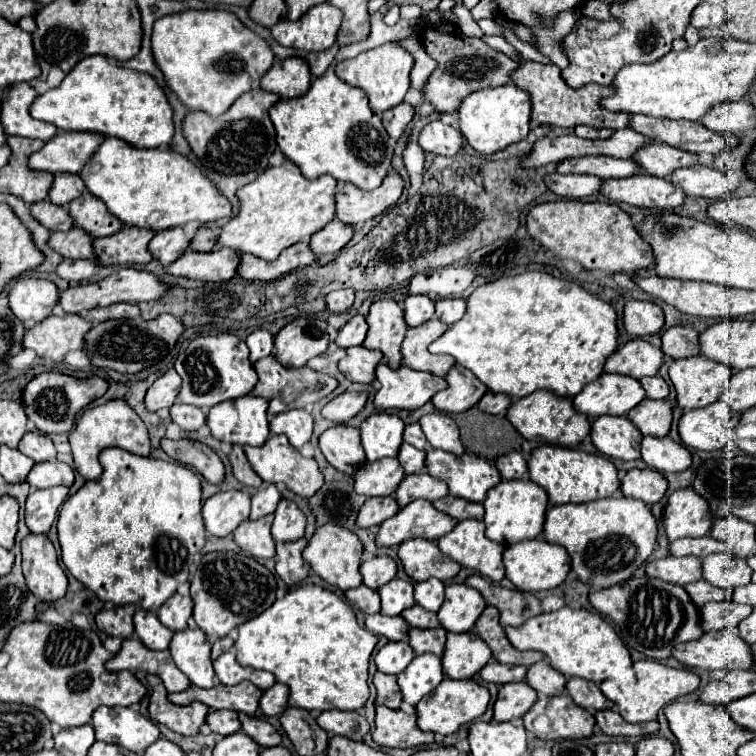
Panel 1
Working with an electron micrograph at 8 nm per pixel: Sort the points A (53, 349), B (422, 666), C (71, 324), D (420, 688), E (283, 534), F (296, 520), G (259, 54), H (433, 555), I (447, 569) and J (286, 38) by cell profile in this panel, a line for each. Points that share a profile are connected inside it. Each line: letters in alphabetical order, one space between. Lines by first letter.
A C
B D
E F
G
H I
J

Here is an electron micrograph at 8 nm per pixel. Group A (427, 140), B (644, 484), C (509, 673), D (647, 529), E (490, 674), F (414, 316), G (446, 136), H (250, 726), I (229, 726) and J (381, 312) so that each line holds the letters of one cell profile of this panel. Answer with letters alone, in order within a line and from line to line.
A G
B
C E
D
F
H
I
J

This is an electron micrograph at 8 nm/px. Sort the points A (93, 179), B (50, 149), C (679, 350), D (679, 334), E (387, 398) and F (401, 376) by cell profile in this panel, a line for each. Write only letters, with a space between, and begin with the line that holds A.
A
B
C D
E F

